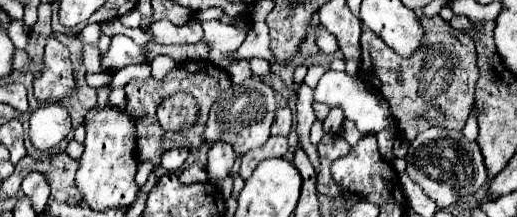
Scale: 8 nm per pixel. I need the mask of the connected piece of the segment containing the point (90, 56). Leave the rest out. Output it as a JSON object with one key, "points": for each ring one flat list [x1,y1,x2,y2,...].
{"points":[[85,45,83,47,83,63,89,73,99,71,99,49,95,45]]}

